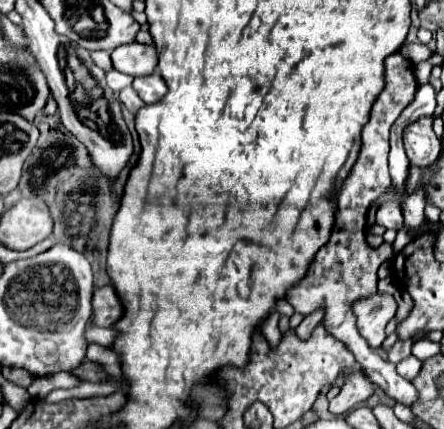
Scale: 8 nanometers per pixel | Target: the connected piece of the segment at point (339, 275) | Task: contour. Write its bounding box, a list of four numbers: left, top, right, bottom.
[286,54,418,406]

